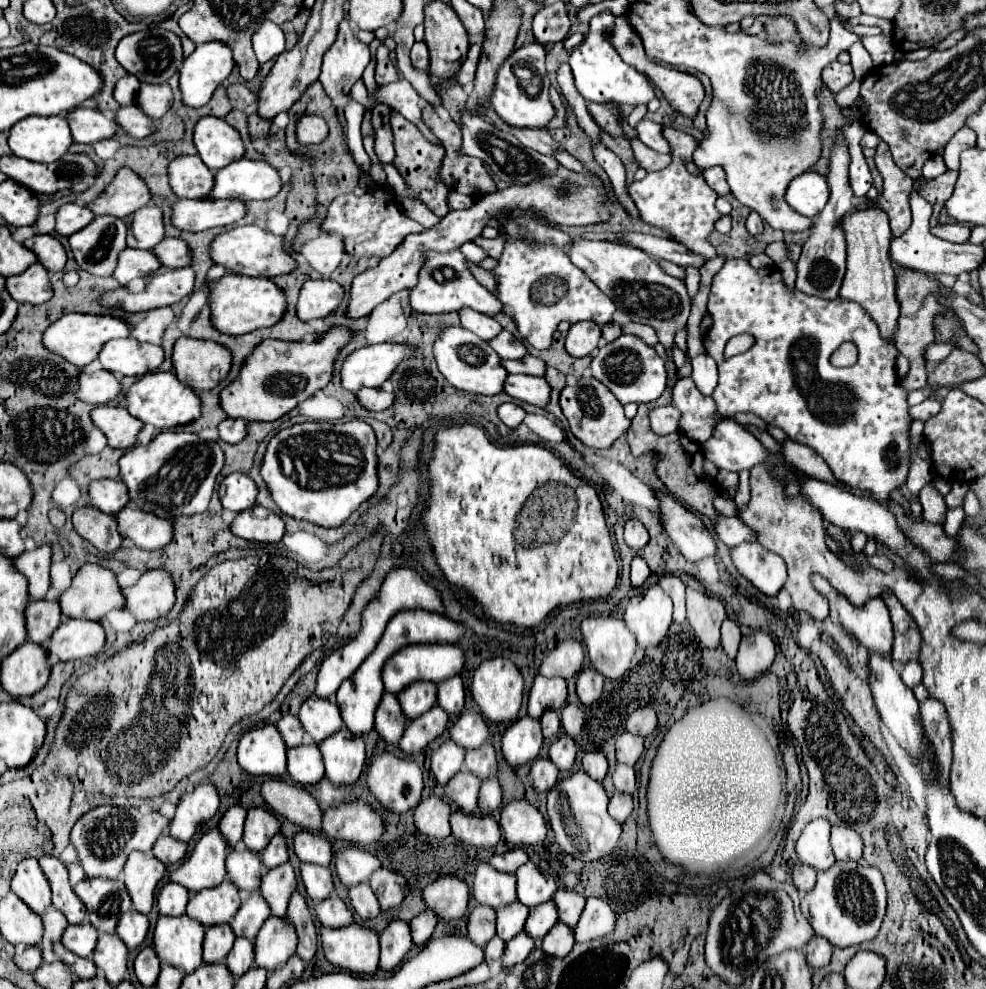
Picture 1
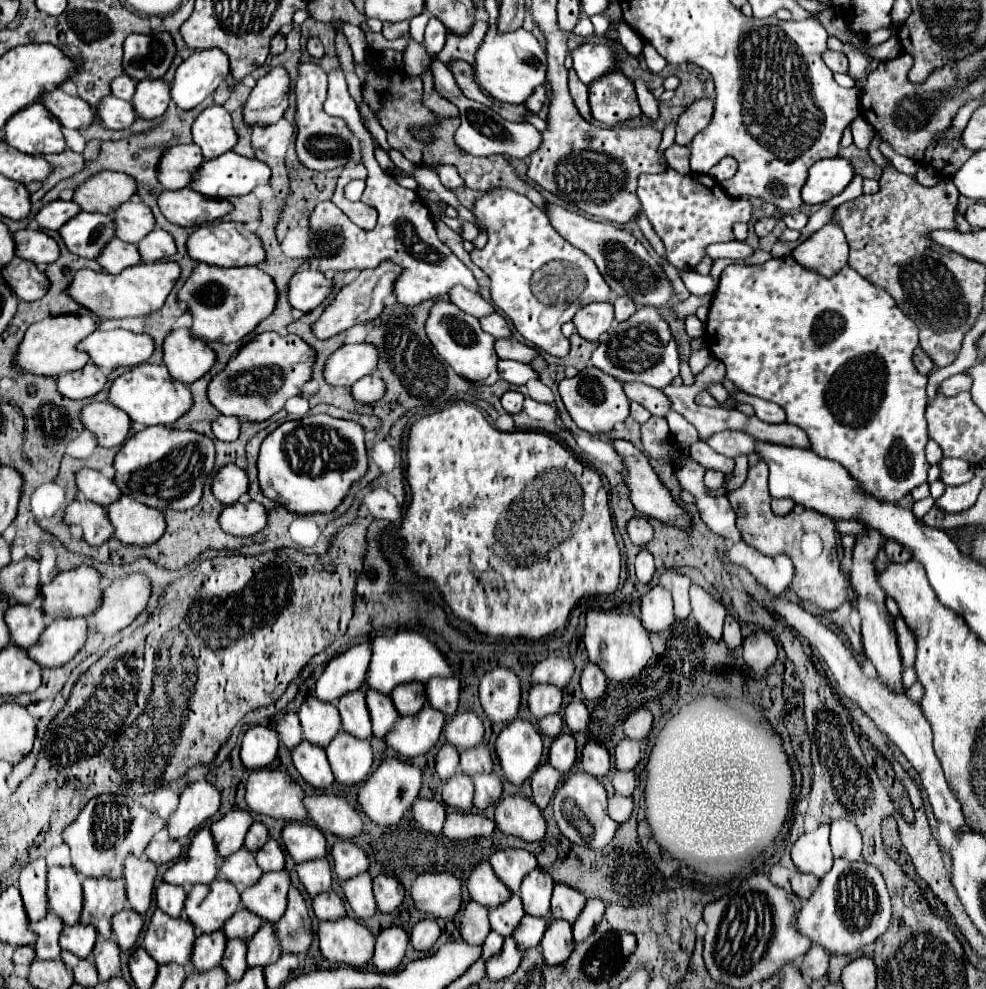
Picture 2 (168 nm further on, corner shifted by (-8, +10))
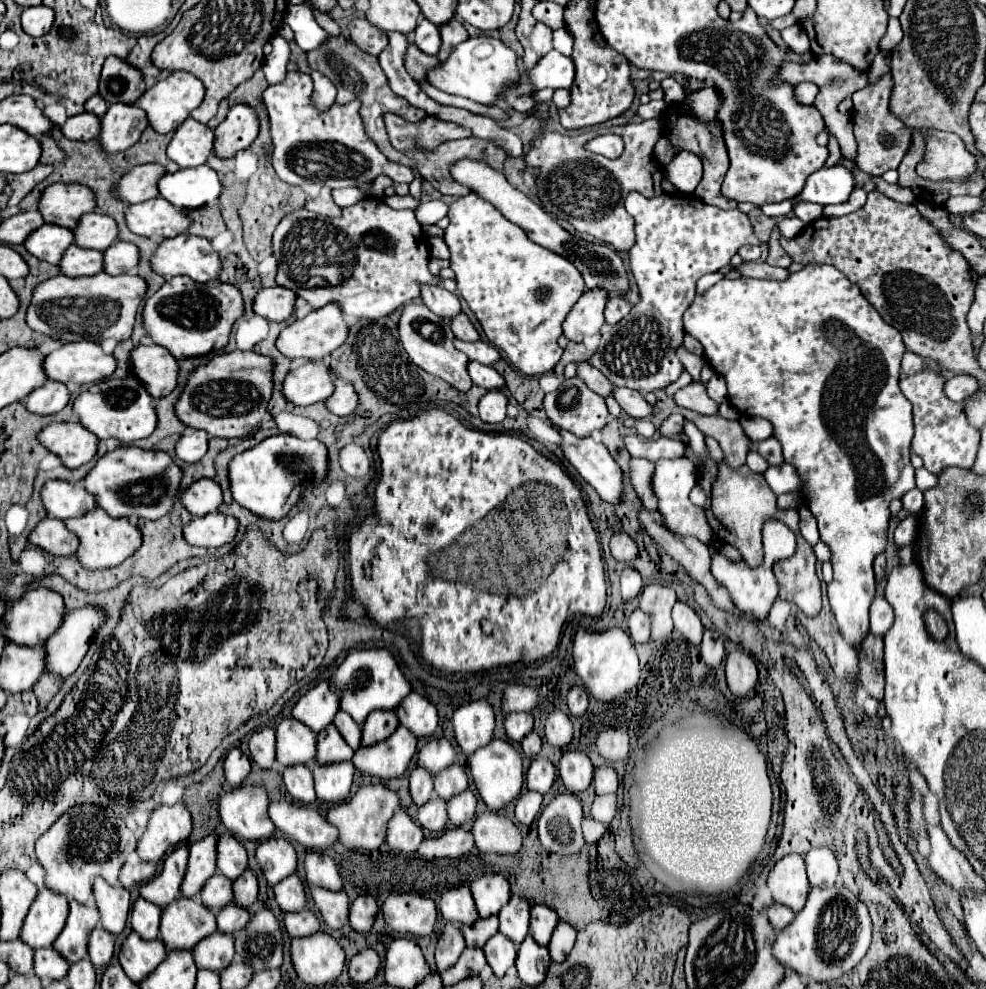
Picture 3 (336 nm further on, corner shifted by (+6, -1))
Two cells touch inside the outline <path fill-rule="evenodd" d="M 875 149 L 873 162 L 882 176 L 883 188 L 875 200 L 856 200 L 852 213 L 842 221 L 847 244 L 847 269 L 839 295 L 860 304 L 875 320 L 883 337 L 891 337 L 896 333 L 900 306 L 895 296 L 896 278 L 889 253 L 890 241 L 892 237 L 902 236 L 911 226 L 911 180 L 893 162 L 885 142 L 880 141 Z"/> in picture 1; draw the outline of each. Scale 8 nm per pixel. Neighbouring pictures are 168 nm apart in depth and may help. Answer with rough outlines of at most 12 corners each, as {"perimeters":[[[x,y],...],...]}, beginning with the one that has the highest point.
{"perimeters":[[[880,141],[873,162],[883,180],[875,200],[853,210],[878,207],[893,237],[911,226],[911,180]],[[878,207],[842,226],[847,269],[839,295],[860,304],[883,337],[900,306],[889,253],[893,234]]]}

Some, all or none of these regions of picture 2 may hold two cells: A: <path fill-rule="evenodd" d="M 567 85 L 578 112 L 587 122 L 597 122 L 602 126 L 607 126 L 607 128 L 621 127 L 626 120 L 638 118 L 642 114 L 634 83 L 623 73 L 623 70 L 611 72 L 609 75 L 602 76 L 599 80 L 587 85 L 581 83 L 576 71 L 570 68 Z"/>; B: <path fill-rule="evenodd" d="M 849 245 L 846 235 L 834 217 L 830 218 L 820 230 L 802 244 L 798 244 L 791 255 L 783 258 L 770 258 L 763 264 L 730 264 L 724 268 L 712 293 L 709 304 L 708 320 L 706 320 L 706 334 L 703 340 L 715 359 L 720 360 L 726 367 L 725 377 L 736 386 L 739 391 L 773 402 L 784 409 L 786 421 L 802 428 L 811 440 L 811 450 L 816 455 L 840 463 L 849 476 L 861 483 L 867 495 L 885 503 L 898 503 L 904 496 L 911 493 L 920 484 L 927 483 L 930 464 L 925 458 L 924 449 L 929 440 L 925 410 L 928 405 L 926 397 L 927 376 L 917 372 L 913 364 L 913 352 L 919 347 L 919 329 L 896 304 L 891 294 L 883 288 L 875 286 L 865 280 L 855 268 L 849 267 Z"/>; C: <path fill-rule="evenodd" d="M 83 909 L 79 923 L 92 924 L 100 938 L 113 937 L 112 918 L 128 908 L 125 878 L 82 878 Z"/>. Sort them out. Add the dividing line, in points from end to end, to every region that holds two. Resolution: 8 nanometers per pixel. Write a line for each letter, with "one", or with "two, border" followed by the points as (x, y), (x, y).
A: two, border (589, 85), (588, 102), (594, 121)
B: two, border (791, 255), (803, 267), (812, 269), (825, 277), (833, 275), (846, 265), (848, 266)
C: one

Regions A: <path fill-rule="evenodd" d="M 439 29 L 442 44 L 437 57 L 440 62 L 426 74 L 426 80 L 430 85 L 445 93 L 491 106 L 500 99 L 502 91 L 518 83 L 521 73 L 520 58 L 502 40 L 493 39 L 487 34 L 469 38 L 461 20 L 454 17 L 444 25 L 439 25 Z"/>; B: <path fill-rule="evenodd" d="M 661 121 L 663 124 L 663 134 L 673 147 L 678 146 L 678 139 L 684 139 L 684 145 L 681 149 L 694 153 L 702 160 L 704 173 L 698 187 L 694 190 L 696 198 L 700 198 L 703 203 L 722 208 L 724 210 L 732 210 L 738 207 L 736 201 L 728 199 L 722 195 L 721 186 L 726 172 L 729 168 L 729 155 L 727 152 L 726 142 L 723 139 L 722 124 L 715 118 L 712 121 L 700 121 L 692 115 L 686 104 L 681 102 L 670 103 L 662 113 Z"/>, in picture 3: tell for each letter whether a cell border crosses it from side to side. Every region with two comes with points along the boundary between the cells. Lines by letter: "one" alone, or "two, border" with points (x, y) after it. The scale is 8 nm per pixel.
A: two, border (468, 38), (460, 42), (443, 61), (440, 61)
B: one

